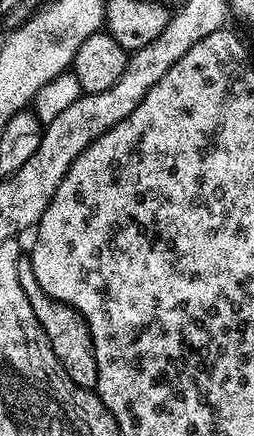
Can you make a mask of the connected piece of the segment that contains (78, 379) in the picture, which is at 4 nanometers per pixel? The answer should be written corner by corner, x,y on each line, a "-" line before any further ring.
23,255
17,264
19,267
19,287
27,295
31,303
31,311
35,311
35,319
39,319
39,327
43,327
43,335
47,335
47,343
51,343
51,351
55,351
55,359
63,363
63,371
71,375
71,379
79,387
96,390
97,364
95,363
95,351
93,350
93,336
77,309
72,309
67,303
56,301
43,287
39,287
39,279
35,279
35,267
33,258

